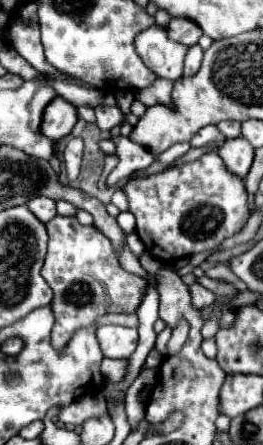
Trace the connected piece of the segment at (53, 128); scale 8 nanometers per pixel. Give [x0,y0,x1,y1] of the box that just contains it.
[41,96,77,140]

